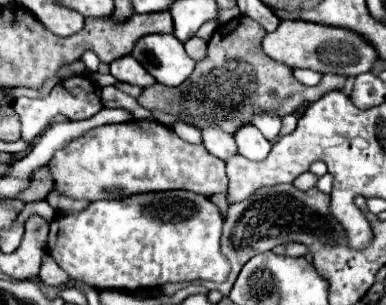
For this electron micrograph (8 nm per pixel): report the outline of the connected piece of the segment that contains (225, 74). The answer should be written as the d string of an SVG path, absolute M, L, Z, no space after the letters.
M238 16L222 26L216 28L216 32L212 34L212 38L208 40L208 54L204 60L196 62L194 74L188 78L188 82L184 82L178 88L168 88L162 84L152 84L148 88L144 88L144 92L138 98L138 104L154 110L160 108L164 112L174 112L180 114L184 122L194 124L198 128L204 128L208 124L218 124L222 126L226 132L234 134L236 128L240 128L240 124L246 124L248 118L252 114L270 114L270 116L286 116L286 114L294 114L298 110L302 110L304 106L308 106L310 102L316 102L318 98L322 98L326 92L330 90L340 90L344 86L342 76L336 74L326 74L322 76L322 82L318 86L304 86L298 80L294 80L292 76L292 68L288 68L286 64L274 62L270 60L264 50L262 50L262 38L266 36L264 28L256 28L256 22L246 18L246 16Z

